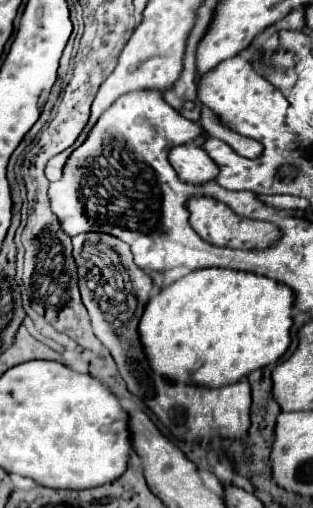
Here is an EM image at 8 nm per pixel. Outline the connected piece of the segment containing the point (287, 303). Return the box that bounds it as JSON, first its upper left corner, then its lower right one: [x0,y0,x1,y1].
[139,267,295,387]

